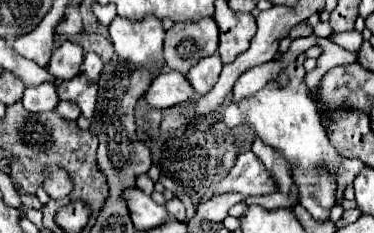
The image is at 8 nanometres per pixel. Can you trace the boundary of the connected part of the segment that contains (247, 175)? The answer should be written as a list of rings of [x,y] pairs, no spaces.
[[[243,152],[237,158],[237,164],[233,170],[217,182],[215,192],[211,198],[221,196],[221,194],[271,194],[273,190],[273,180],[269,178],[269,172],[265,166],[261,166],[261,160],[253,152]]]

